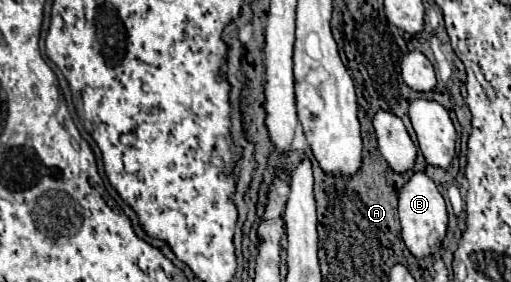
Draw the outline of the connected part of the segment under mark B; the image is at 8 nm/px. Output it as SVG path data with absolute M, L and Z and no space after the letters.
M413 173L407 185L399 191L399 219L401 219L403 241L413 257L425 259L441 247L449 223L445 199L425 173Z

